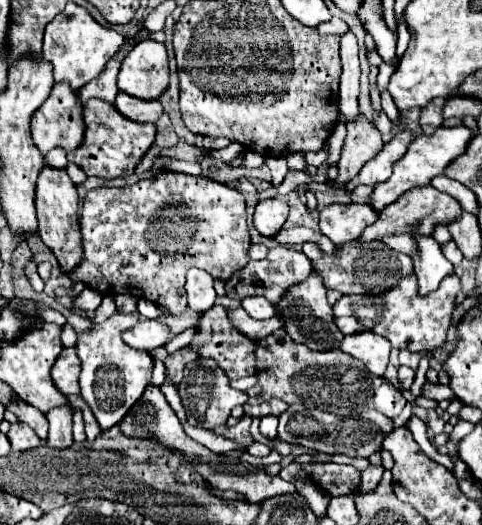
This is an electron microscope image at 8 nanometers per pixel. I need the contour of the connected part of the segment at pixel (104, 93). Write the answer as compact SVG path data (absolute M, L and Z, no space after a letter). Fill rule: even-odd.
M136 35L126 37L122 49L106 63L104 71L102 71L96 79L92 79L92 83L86 83L80 91L76 91L78 99L80 99L82 103L86 103L90 97L98 97L98 99L104 99L104 101L108 101L108 103L114 103L114 99L116 99L116 95L118 95L116 79L118 79L118 71L120 71L122 59L124 59L126 53L128 53L134 45L138 45L140 41L142 41L142 39L136 37Z

